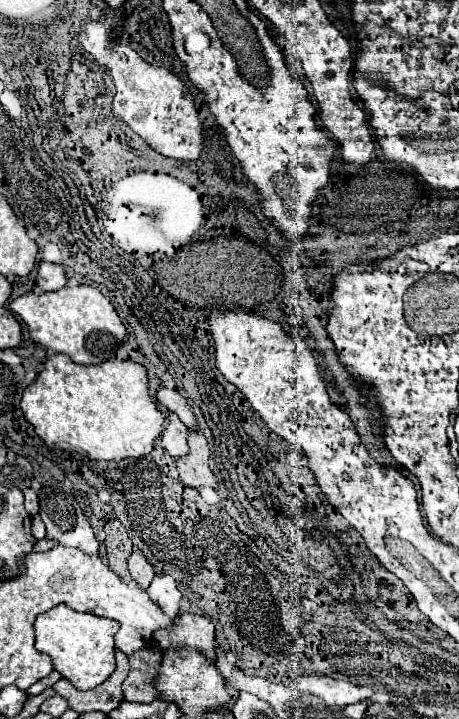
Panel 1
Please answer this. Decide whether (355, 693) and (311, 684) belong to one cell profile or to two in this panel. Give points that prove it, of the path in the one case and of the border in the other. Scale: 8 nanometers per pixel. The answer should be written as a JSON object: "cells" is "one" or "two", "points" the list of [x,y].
{"cells":"one","points":[[333,691]]}

